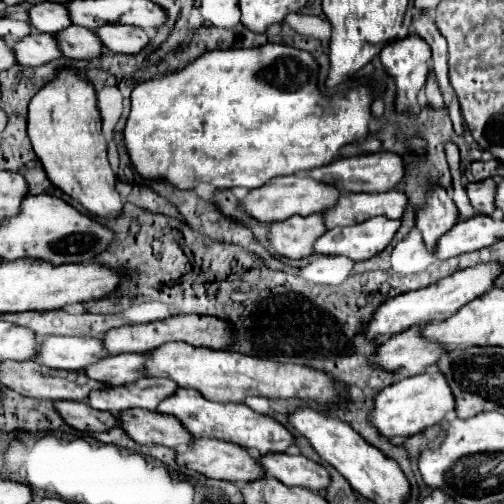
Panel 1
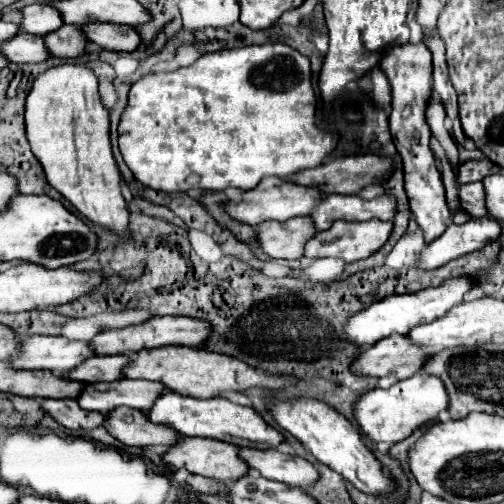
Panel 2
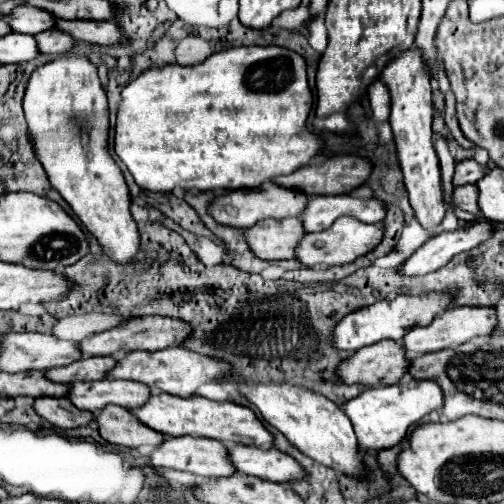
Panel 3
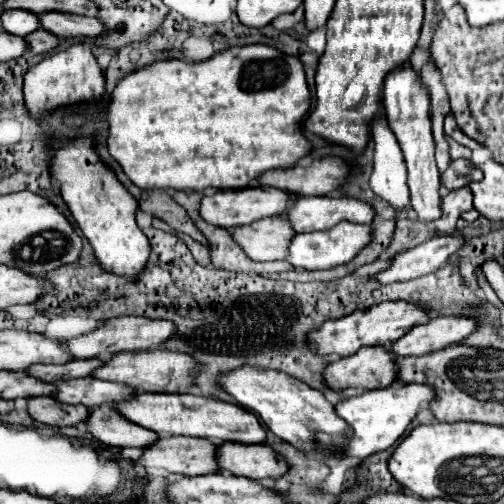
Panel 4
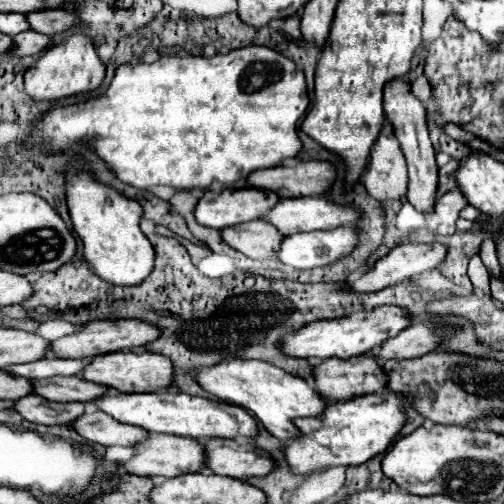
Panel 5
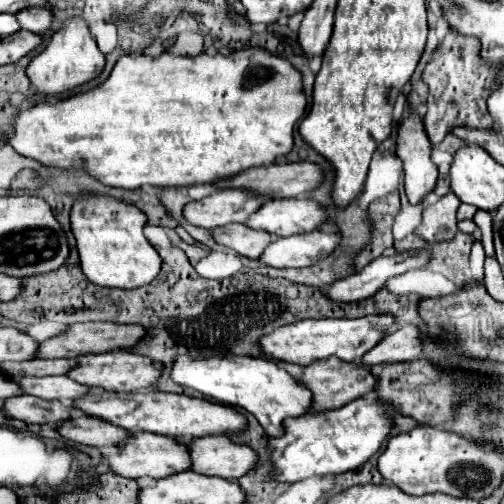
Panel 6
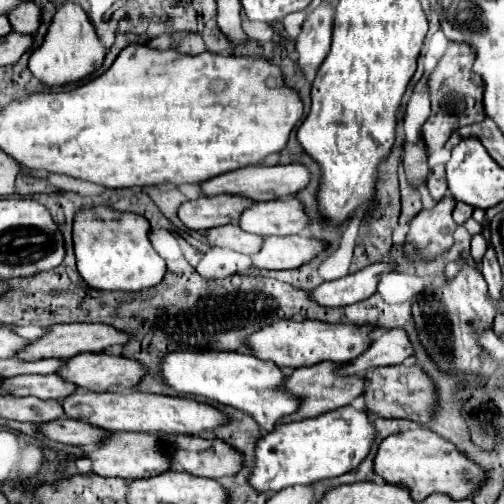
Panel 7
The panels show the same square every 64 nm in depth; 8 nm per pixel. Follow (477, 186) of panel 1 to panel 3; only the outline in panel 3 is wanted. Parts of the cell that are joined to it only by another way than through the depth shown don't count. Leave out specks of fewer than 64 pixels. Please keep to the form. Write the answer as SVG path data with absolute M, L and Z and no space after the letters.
M468 184L468 186L458 186L458 188L454 188L454 192L452 192L450 204L456 206L456 208L460 208L460 210L478 210L476 198L478 198L476 186L472 186L472 184Z

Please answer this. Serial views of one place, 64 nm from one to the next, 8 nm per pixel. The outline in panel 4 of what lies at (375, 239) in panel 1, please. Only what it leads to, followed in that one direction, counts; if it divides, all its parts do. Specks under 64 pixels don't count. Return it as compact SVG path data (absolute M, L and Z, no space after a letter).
M340 222L330 230L322 232L308 232L308 234L296 234L288 246L288 262L294 268L302 270L322 270L322 268L334 268L340 264L350 262L366 244L370 242L370 226L362 224L350 224Z

